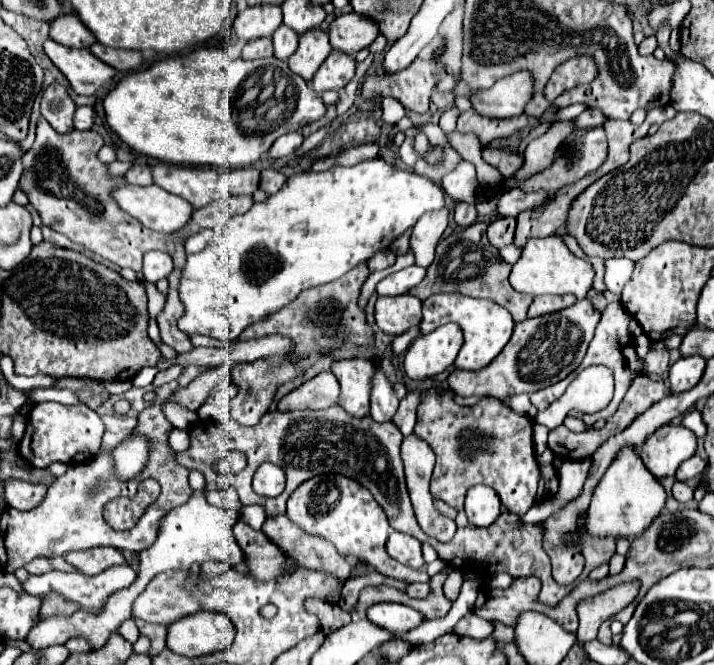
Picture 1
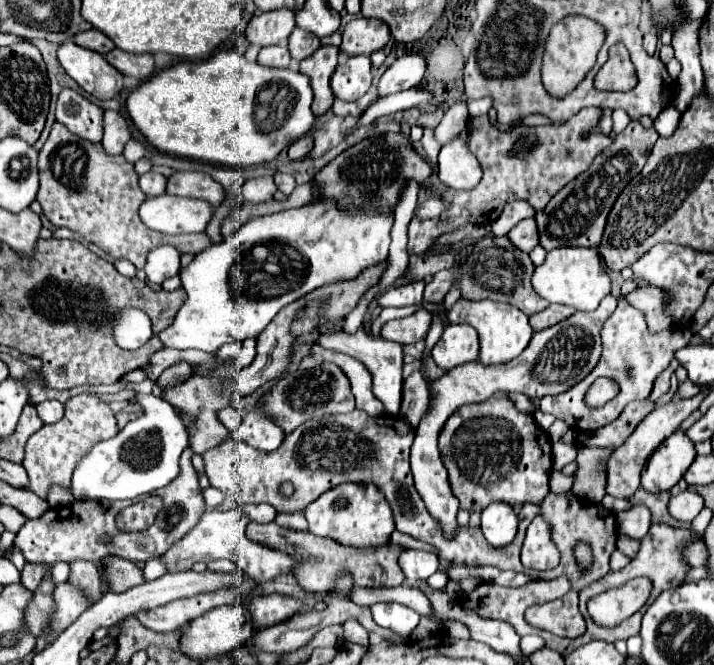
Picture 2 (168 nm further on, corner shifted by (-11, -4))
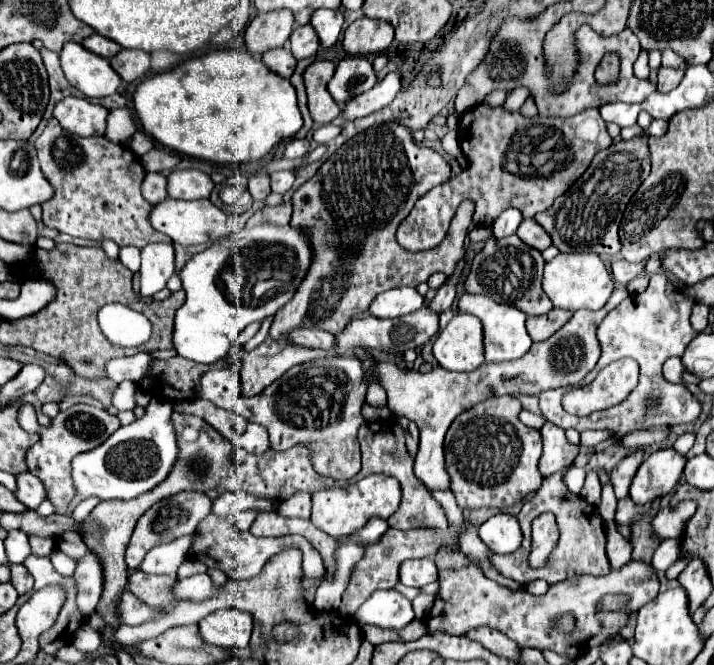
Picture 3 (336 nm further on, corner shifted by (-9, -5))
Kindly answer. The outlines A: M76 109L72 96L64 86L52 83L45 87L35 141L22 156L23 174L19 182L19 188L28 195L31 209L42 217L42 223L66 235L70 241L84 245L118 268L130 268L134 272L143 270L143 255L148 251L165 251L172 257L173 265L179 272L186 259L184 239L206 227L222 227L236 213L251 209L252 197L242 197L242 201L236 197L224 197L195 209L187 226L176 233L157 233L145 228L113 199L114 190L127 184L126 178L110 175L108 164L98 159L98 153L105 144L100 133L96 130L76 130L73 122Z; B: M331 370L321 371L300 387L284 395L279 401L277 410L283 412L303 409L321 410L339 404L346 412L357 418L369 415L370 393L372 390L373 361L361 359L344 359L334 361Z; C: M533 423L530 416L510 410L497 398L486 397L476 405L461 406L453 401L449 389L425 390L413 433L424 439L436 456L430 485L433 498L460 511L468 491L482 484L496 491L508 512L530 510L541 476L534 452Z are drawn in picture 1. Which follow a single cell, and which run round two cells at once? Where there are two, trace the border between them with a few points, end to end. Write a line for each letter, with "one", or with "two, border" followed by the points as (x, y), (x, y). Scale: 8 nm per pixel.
A: two, border (41, 115), (57, 132), (68, 132), (75, 128)
B: two, border (331, 370), (340, 388), (338, 403)
C: one

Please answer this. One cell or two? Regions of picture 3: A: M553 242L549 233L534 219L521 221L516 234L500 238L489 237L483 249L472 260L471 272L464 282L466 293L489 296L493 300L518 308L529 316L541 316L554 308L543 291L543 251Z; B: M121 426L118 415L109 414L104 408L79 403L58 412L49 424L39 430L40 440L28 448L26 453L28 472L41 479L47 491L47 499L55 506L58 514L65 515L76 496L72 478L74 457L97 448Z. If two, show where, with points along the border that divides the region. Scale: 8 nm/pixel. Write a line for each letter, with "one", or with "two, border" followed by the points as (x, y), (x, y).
A: two, border (516, 232), (528, 245), (542, 252)
B: one

